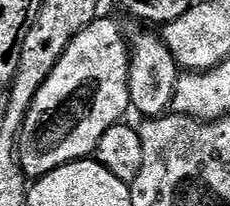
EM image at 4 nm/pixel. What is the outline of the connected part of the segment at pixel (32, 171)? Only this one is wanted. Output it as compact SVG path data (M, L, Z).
M98 18L90 24L63 50L63 58L55 62L55 70L39 86L39 94L31 104L31 110L25 119L25 125L18 141L17 155L21 158L21 168L26 177L40 178L51 170L73 160L84 160L92 157L99 146L99 138L111 130L111 126L122 123L126 119L125 111L130 111L129 102L129 54L130 41L125 40L121 28L113 20Z

